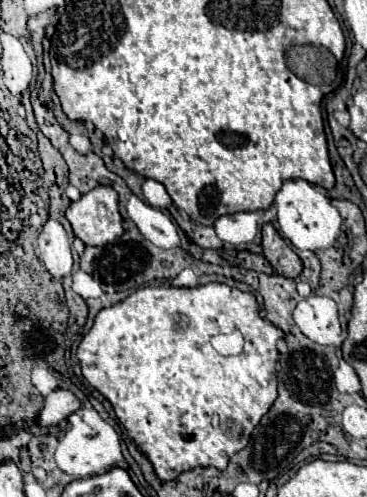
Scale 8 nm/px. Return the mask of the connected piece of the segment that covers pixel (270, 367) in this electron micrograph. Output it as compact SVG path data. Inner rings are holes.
M207 283L207 285L199 285L199 287L141 287L137 289L133 295L129 295L125 301L117 303L117 307L109 307L109 309L103 309L97 313L95 317L95 323L93 327L89 329L89 333L83 337L83 341L79 343L77 347L77 361L81 365L81 373L83 377L113 405L113 411L117 415L117 419L123 423L123 427L127 429L127 435L139 445L139 449L147 455L147 459L153 463L155 467L155 473L159 479L163 481L173 481L177 479L183 471L189 471L193 467L217 467L217 469L225 469L229 459L241 451L255 425L261 421L261 417L271 409L273 401L277 399L277 377L275 377L275 365L277 365L277 341L283 339L283 331L277 329L271 321L265 321L261 315L259 315L259 305L257 305L257 299L253 293L243 293L235 287L229 287L225 283ZM233 329L239 329L245 337L245 347L243 347L243 353L237 355L237 357L223 357L219 355L209 339L215 335L215 333L231 333Z

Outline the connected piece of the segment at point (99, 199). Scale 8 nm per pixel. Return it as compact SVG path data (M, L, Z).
M95 187L67 209L75 237L85 245L107 245L123 235L119 195L113 187Z

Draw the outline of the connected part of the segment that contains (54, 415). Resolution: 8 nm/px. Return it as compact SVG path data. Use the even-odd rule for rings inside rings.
M57 389L45 397L45 427L61 427L67 417L81 409L81 401L67 389Z

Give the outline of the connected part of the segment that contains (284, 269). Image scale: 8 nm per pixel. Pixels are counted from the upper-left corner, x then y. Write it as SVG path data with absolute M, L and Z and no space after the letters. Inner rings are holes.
M265 223L261 227L263 235L263 255L269 259L273 269L283 277L297 277L303 271L303 261L299 255L283 241L283 237L275 231L271 223Z

